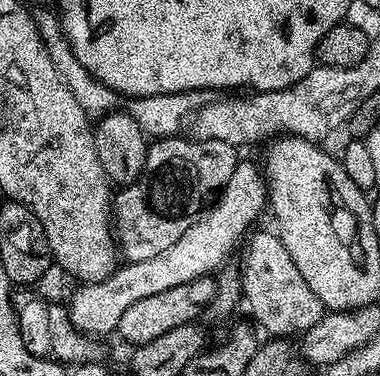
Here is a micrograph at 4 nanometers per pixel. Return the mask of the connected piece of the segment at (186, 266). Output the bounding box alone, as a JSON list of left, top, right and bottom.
[70,163,268,338]

